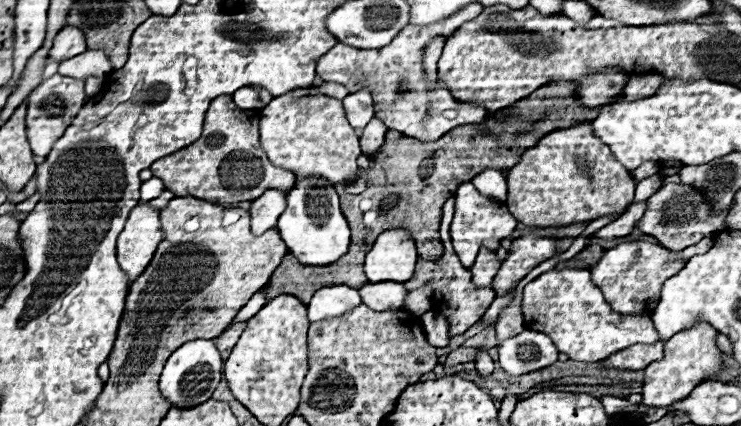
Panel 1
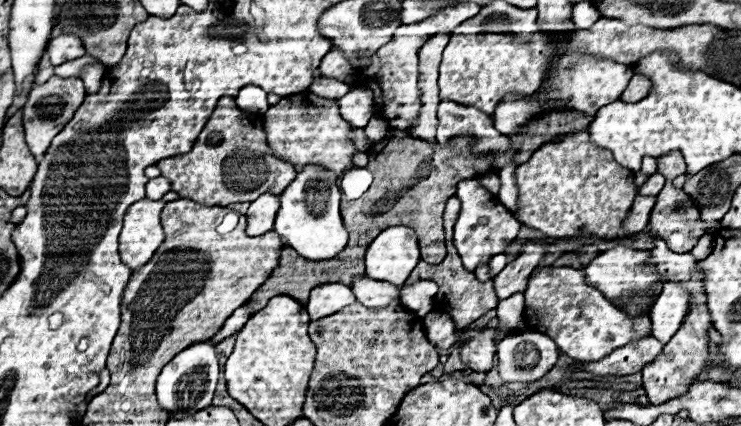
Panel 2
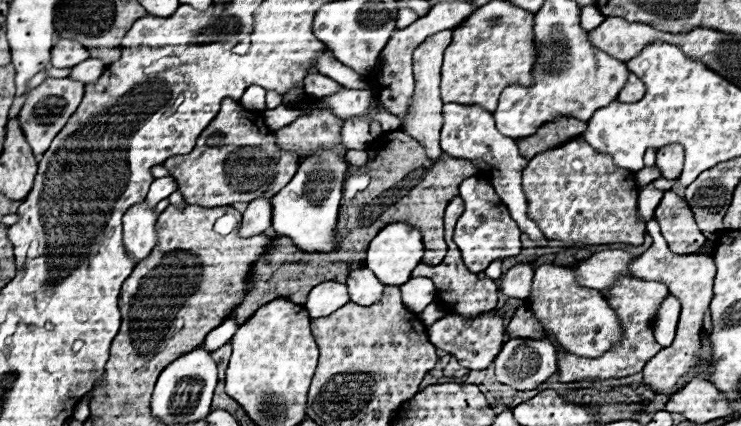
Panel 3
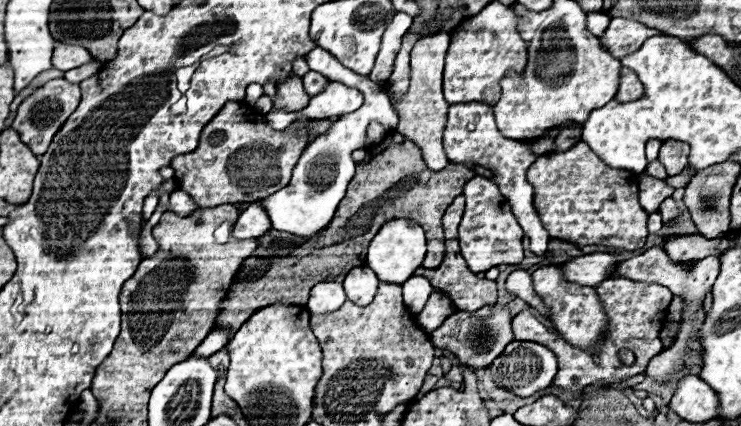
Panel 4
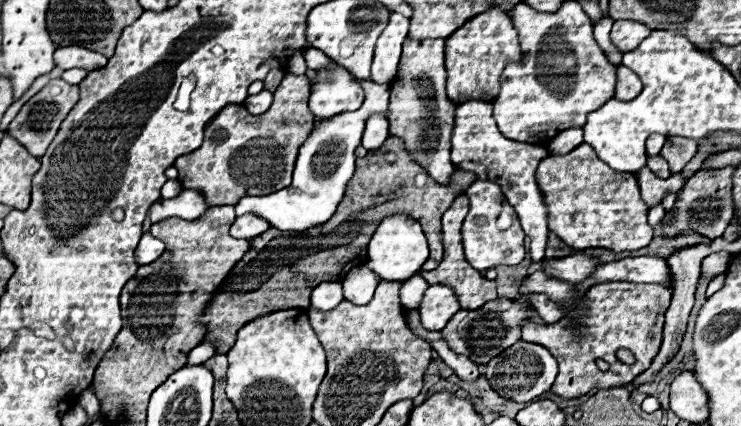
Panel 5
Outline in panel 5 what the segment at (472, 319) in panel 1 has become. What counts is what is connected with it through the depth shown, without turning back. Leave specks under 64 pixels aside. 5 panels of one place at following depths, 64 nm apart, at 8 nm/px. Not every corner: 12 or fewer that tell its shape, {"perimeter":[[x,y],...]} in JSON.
{"perimeter":[[468,198],[442,216],[444,260],[422,270],[428,284],[454,290],[462,310],[496,300],[496,282],[464,260],[460,224]]}

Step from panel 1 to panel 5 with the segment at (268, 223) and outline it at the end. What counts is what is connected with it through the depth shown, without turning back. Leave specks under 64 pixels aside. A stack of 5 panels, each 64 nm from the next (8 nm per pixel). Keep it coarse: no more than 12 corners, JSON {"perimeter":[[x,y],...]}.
{"perimeter":[[248,212],[238,216],[230,228],[236,238],[252,240],[270,224]]}

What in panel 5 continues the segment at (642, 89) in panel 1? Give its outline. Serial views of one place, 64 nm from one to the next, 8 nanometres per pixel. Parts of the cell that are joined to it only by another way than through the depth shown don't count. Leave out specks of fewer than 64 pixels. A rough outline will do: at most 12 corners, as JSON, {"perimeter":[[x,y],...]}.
{"perimeter":[[626,66],[618,68],[616,98],[632,100],[642,92],[640,78]]}

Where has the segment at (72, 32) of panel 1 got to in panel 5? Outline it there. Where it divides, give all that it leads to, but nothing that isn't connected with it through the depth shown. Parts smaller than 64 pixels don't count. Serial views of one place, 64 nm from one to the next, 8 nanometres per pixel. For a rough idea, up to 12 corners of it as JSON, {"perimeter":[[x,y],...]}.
{"perimeter":[[62,46],[54,52],[58,70],[92,70],[106,56],[82,46]]}

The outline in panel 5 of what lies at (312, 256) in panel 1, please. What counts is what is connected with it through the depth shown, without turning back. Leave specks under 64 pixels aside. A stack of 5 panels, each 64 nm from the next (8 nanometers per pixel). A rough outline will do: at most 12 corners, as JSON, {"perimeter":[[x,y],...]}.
{"perimeter":[[370,80],[356,112],[318,120],[292,184],[246,196],[274,228],[328,222],[354,176],[364,124],[388,114],[386,84]]}

